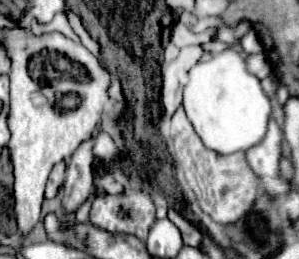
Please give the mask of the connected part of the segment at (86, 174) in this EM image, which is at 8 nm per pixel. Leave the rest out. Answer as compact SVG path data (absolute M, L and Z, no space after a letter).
M93 139L85 141L67 163L67 179L61 195L65 213L75 213L93 193Z

